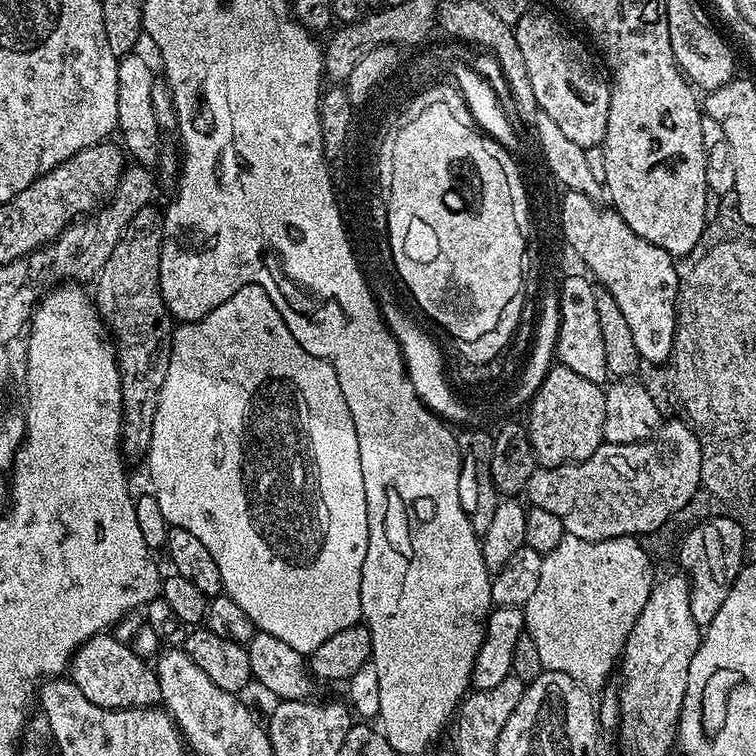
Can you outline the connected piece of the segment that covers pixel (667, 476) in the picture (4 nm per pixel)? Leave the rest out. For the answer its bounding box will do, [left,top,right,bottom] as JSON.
[526,422,702,540]

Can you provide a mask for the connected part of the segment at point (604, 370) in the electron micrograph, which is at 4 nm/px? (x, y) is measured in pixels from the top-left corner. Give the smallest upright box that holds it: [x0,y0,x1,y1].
[555,274,610,385]

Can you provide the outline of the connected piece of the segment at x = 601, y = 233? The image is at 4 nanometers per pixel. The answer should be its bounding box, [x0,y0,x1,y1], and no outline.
[564,192,680,366]

